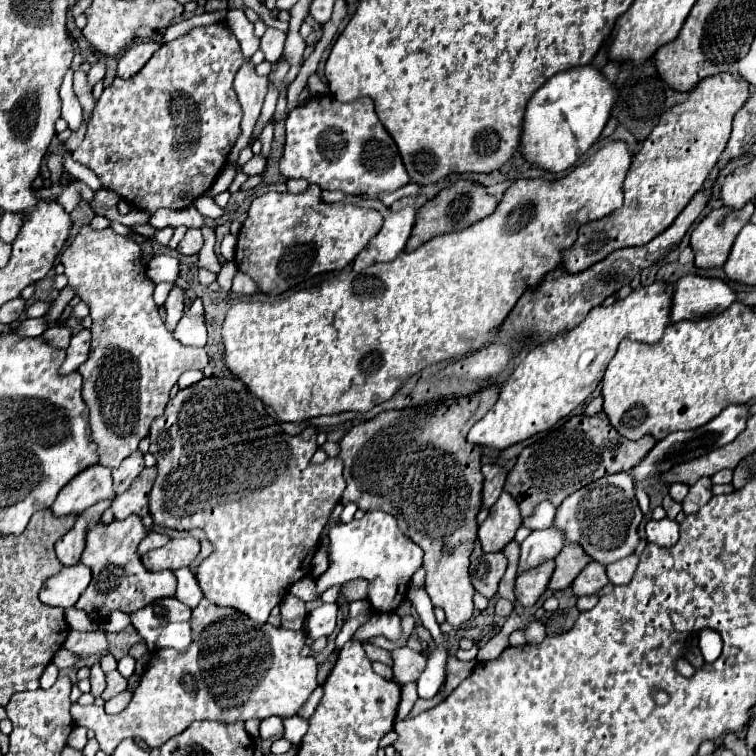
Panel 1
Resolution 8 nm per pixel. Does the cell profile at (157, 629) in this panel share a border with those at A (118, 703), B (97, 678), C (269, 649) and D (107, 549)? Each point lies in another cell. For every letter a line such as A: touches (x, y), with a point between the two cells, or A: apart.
A: apart
B: apart
C: touches (190, 640)
D: touches (152, 602)

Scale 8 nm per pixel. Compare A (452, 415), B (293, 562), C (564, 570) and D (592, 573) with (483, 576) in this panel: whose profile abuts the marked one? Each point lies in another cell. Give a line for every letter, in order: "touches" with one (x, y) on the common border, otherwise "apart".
A: touches (470, 577)
B: apart
C: apart
D: apart

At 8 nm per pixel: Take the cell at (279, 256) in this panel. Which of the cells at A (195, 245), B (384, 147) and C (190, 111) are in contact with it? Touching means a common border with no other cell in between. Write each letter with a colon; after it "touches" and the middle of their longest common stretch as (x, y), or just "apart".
A: apart
B: touches (316, 184)
C: apart

